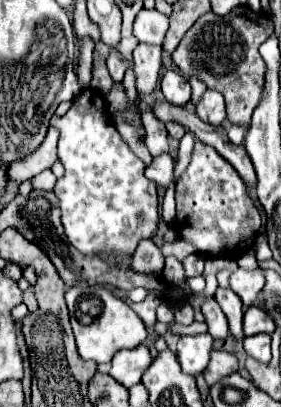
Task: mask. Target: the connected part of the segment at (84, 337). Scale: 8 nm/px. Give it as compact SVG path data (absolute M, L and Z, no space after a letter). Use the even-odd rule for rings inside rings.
M92 286L88 290L80 290L80 288L70 288L68 294L66 294L66 300L68 300L68 306L70 306L70 322L72 322L72 330L74 330L74 336L76 336L76 346L78 346L78 352L84 360L94 360L94 362L110 362L112 356L118 352L118 350L124 350L124 348L136 348L140 346L144 340L146 340L146 326L144 322L126 306L124 300L116 298L110 294L110 290L102 288L102 286ZM82 296L92 296L92 298L98 298L102 302L102 312L96 320L92 320L90 324L80 324L76 318L74 318L74 308L78 308L78 302Z

